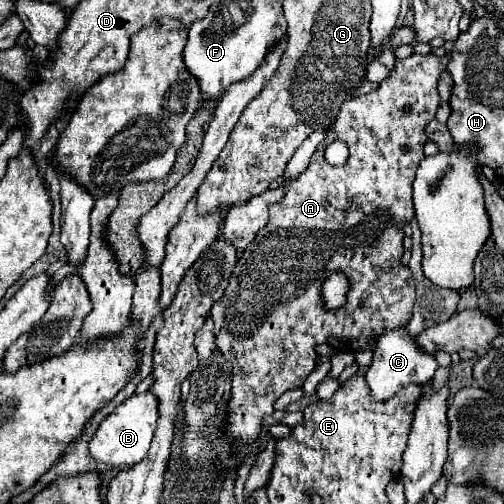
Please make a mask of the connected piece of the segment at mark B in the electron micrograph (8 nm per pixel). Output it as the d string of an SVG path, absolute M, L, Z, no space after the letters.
M149 391L141 395L131 395L111 415L107 415L101 421L97 433L89 441L89 455L97 463L117 469L129 469L147 457L149 443L155 433L155 423L157 423L157 397L153 397Z

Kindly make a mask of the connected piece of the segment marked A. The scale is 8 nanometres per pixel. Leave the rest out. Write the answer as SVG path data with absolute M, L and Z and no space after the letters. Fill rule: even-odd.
M411 55L403 61L397 61L395 63L395 69L393 69L393 75L387 77L385 81L379 83L379 89L375 89L373 93L367 93L367 95L361 95L361 97L353 97L349 101L345 101L341 105L341 111L339 111L339 117L333 125L333 139L341 139L349 145L349 159L345 165L341 167L331 167L325 157L323 157L323 151L325 151L325 143L321 143L317 147L317 151L313 153L313 159L309 163L309 167L297 175L297 179L289 181L285 185L285 195L279 203L273 203L269 205L269 223L257 233L255 241L243 251L243 255L239 257L239 261L235 263L233 267L233 273L231 273L231 279L229 279L229 285L223 293L223 297L219 301L213 303L211 307L211 317L215 321L215 337L217 337L217 347L219 351L231 351L227 353L227 361L231 365L231 395L229 395L229 401L227 401L227 411L229 411L229 419L225 419L225 447L233 449L235 445L239 445L241 441L241 447L247 447L251 441L257 439L259 431L261 431L261 421L263 417L271 415L275 409L273 409L273 403L289 389L299 389L303 387L303 381L309 377L309 373L315 369L317 365L317 351L315 347L321 345L321 343L343 343L343 347L347 351L361 351L365 349L369 343L377 343L379 335L383 331L393 331L393 329L399 329L399 327L405 327L411 319L411 311L413 311L413 305L415 305L415 281L413 281L413 275L409 271L409 267L401 265L401 257L403 257L403 227L405 223L409 223L413 217L415 217L415 211L413 211L413 199L411 199L411 183L413 183L413 175L421 163L421 159L425 157L423 155L423 145L427 143L425 139L425 123L433 121L435 119L435 111L439 107L439 95L437 95L437 83L439 83L439 77L441 73L447 69L447 63L449 63L449 57L437 57L437 55ZM405 105L413 105L413 113L407 113L403 111ZM329 273L343 273L349 281L349 289L347 289L347 295L345 295L345 305L339 307L339 309L327 309L325 303L323 303L323 295L321 295L321 287L323 287L323 281L329 277Z

